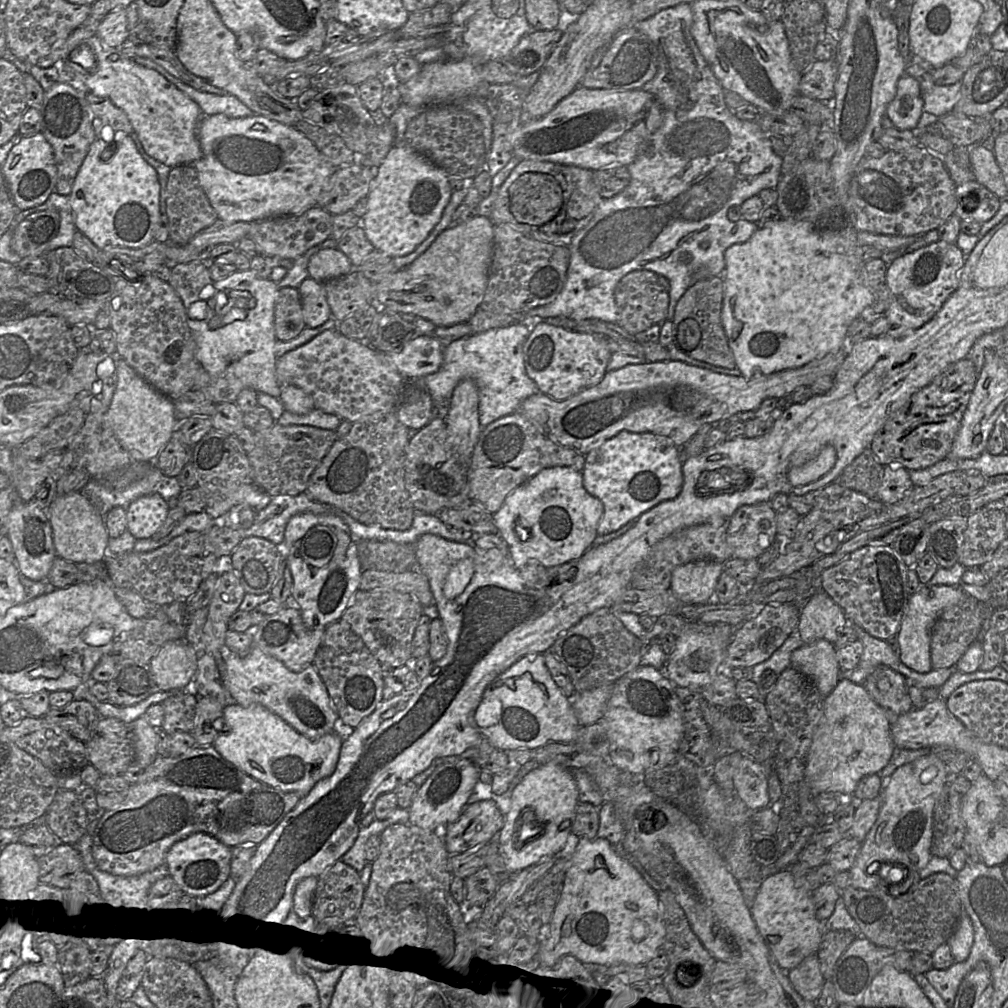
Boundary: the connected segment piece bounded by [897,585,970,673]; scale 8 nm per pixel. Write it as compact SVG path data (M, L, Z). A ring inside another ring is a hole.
M935 585L935 586L929 586L929 587L923 586L918 592L916 592L915 594L910 596L910 598L908 600L908 603L907 603L907 606L906 606L905 613L904 613L904 615L902 617L902 622L901 622L900 629L899 629L898 633L897 633L898 642L899 642L899 656L900 656L901 661L907 667L909 667L910 669L912 669L912 670L914 670L916 672L919 672L919 673L928 673L929 671L931 671L933 669L932 668L932 664L931 664L931 656L930 656L930 633L931 633L931 629L932 629L935 621L937 620L939 614L946 607L950 607L950 606L958 604L961 600L963 600L963 598L965 596L970 596L970 595L965 594L965 592L960 588L960 585L959 586L940 586L940 585Z

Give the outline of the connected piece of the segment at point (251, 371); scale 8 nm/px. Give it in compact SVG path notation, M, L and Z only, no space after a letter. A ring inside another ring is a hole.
M248 269L236 270L226 278L214 281L213 287L215 293L225 291L228 294L228 302L218 312L219 316L225 316L234 307L239 296L253 298L255 305L248 310L244 320L237 320L217 329L210 329L205 319L191 319L190 309L186 309L187 323L196 343L196 360L211 378L225 378L228 382L240 381L245 388L279 399L281 385L276 377L277 357L274 354L277 341L274 326L274 311L279 292L277 283L271 279L262 279Z

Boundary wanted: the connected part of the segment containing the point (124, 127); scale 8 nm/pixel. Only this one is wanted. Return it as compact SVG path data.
M86 93L86 100L93 112L93 127L96 139L100 139L102 129L110 127L113 135L117 131L128 135L134 133L133 126L127 114L118 108L109 98Z

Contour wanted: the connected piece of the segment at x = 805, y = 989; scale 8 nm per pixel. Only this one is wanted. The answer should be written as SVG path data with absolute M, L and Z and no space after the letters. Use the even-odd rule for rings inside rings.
M815 954L806 957L798 966L787 972L793 989L805 1000L814 1002L820 995L825 980Z

